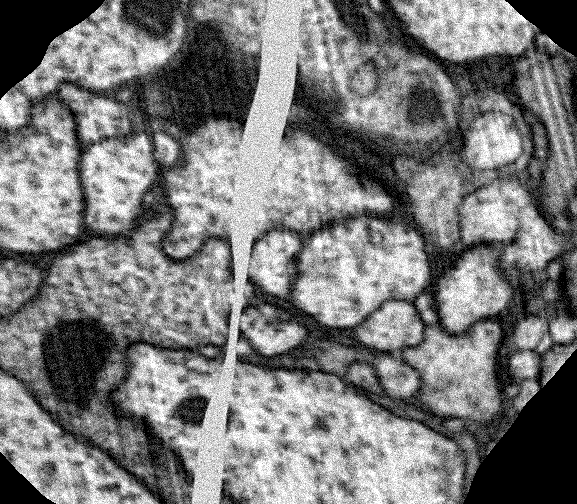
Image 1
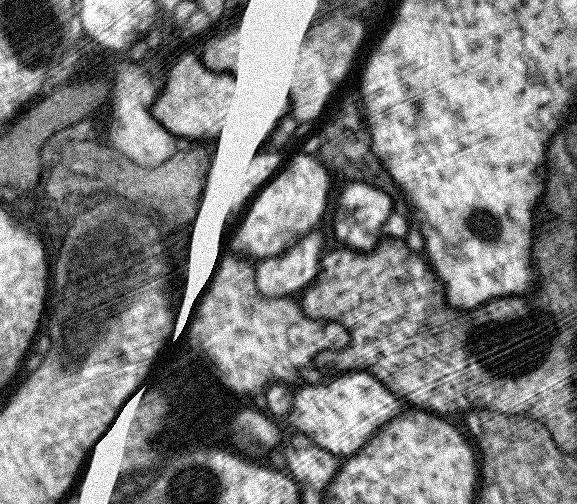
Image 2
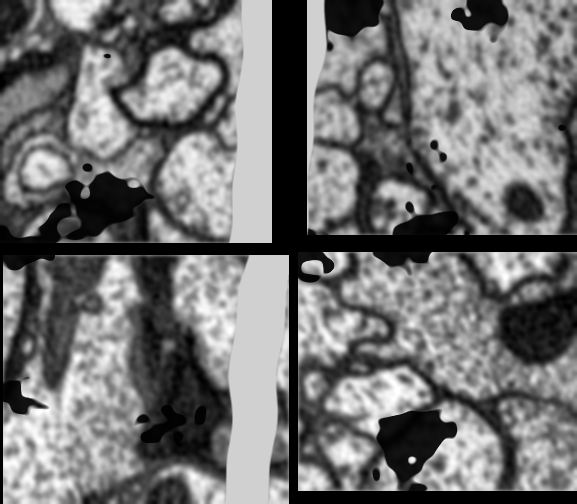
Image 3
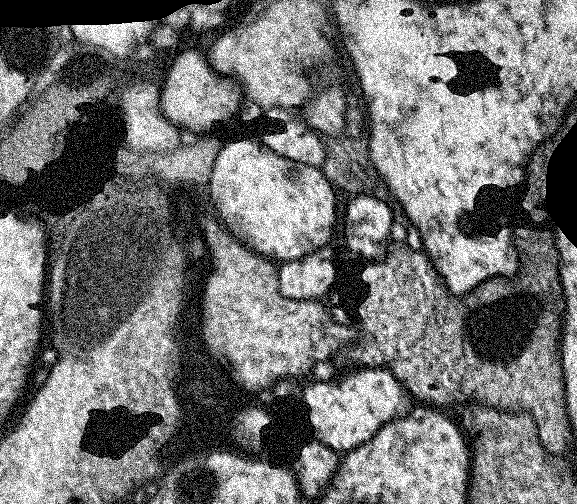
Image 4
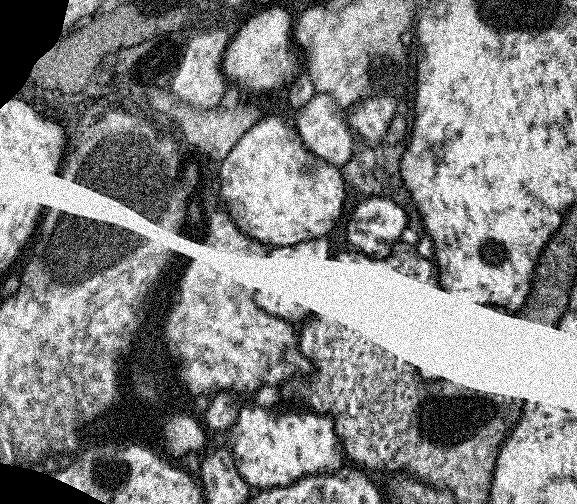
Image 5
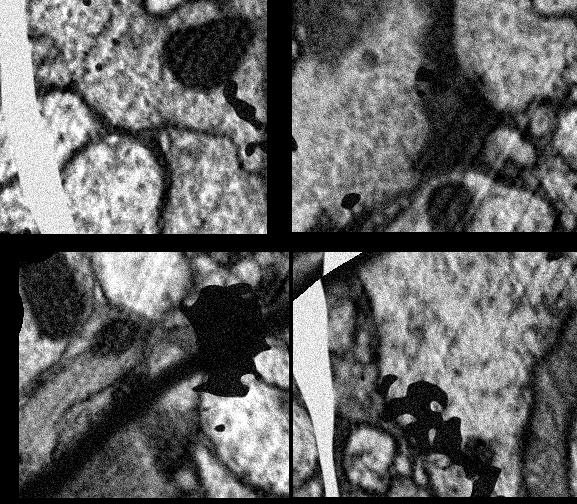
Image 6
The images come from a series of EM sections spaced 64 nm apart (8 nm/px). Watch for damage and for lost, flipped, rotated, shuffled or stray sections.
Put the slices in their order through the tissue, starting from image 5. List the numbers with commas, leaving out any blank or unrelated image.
5, 4, 6, 2, 3, 1

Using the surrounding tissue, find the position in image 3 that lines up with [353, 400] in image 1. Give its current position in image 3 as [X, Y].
[416, 103]

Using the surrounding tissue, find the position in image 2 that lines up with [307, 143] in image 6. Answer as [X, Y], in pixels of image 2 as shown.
[39, 431]

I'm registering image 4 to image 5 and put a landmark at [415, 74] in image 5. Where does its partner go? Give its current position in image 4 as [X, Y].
[352, 64]

